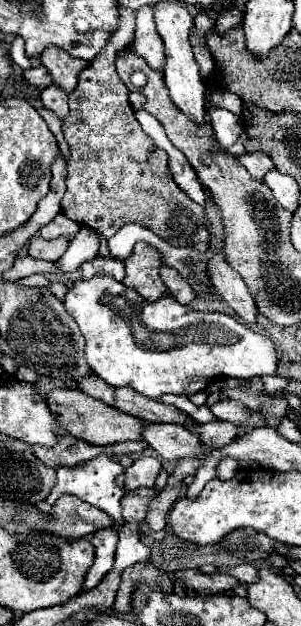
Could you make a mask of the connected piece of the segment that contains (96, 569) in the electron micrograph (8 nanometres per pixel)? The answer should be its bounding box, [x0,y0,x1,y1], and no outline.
[83,529,117,591]

